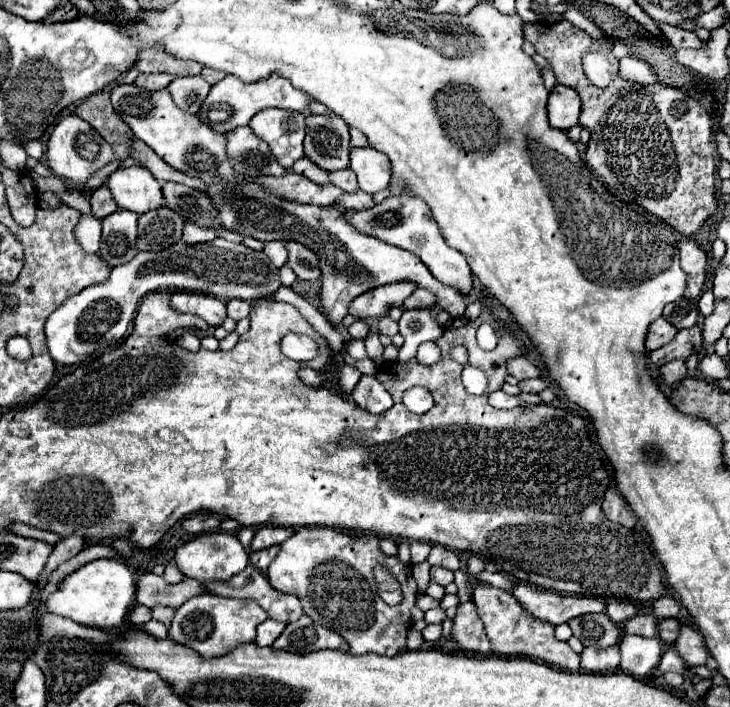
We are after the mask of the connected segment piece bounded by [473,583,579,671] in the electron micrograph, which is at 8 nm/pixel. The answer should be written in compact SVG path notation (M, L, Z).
M481 583L481 591L473 589L473 597L481 593L481 617L491 617L497 619L497 627L487 625L487 637L493 645L493 653L499 657L531 657L535 661L543 661L555 669L567 669L567 671L579 671L579 655L563 641L555 639L555 627L547 625L547 621L533 621L535 617L531 617L527 613L527 609L523 609L519 605L519 601L515 601L513 593L491 587Z

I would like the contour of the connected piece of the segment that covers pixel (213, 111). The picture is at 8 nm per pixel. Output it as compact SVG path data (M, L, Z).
M275 73L269 79L257 81L257 83L243 83L235 75L227 75L225 79L221 79L211 87L197 117L205 125L211 125L211 129L215 129L217 133L227 133L229 129L235 129L239 125L249 125L251 117L267 107L281 107L281 109L301 111L309 115L309 97L303 91L295 89L287 79L277 77Z

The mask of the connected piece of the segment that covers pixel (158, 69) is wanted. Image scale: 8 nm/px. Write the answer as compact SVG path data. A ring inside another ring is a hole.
M145 49L139 55L139 63L137 63L141 73L171 73L175 77L183 77L183 75L199 75L201 73L201 65L197 61L181 61L181 59L173 59L169 55L165 55L159 49Z

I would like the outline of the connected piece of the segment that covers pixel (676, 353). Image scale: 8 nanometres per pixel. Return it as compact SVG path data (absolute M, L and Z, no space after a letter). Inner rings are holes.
M693 325L691 329L681 329L675 339L655 351L649 353L649 359L655 367L661 367L673 359L687 359L689 355L695 353L695 343L703 343L701 339L701 329L697 325Z

